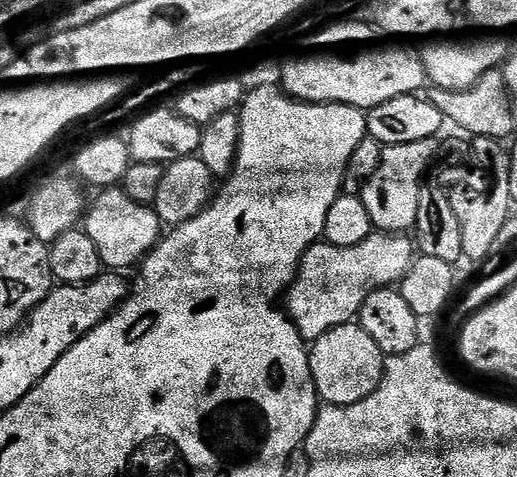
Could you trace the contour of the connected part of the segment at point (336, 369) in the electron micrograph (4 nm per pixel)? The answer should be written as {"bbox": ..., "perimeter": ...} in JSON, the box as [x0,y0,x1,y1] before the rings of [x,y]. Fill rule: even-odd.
{"bbox":[309,321,385,407],"perimeter":[[[352,321],[337,325],[337,329],[329,329],[329,333],[310,344],[309,365],[315,393],[320,400],[333,407],[344,407],[365,401],[369,393],[378,389],[385,370],[385,356],[369,333],[358,322]]]}

